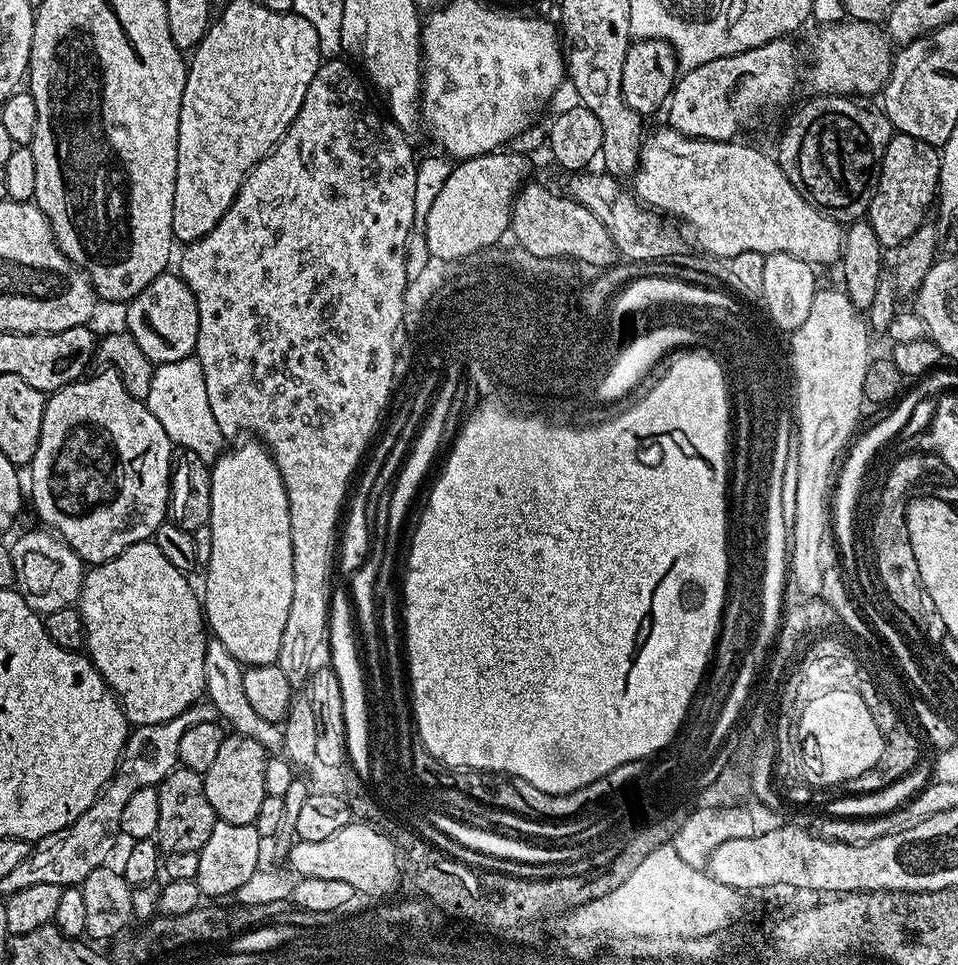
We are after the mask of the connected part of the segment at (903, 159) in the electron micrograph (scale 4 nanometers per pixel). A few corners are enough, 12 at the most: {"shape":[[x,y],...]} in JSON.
{"shape":[[893,135],[866,213],[899,248],[940,186],[937,145]]}

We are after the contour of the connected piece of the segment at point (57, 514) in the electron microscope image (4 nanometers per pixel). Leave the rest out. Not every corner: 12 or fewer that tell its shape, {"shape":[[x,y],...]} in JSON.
{"shape":[[115,372],[47,397],[41,525],[95,566],[165,523],[174,445]]}

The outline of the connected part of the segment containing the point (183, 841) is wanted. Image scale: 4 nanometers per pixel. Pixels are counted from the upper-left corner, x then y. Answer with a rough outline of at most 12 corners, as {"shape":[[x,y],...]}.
{"shape":[[173,768],[158,785],[163,853],[199,851],[216,825],[201,773]]}

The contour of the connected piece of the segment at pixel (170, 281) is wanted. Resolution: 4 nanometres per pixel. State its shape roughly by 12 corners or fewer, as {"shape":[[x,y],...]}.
{"shape":[[177,273],[127,303],[152,364],[193,355],[197,304]]}

